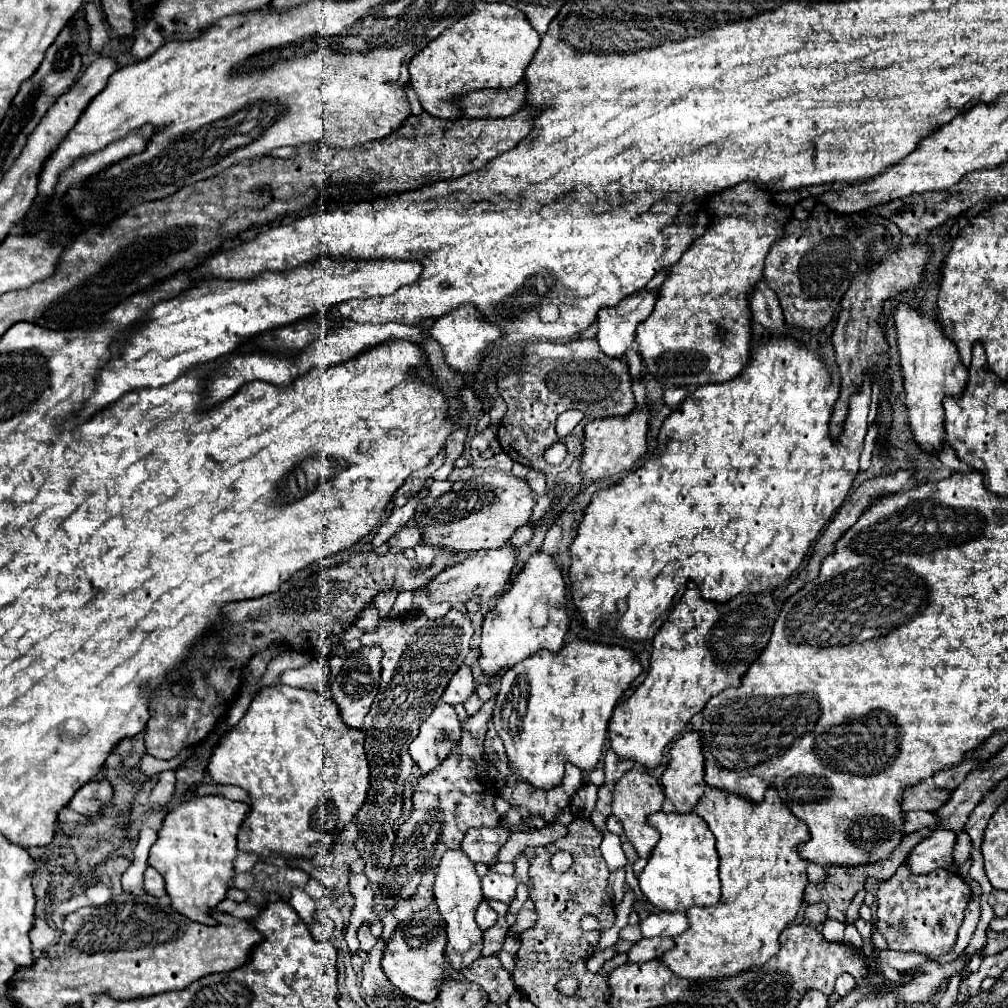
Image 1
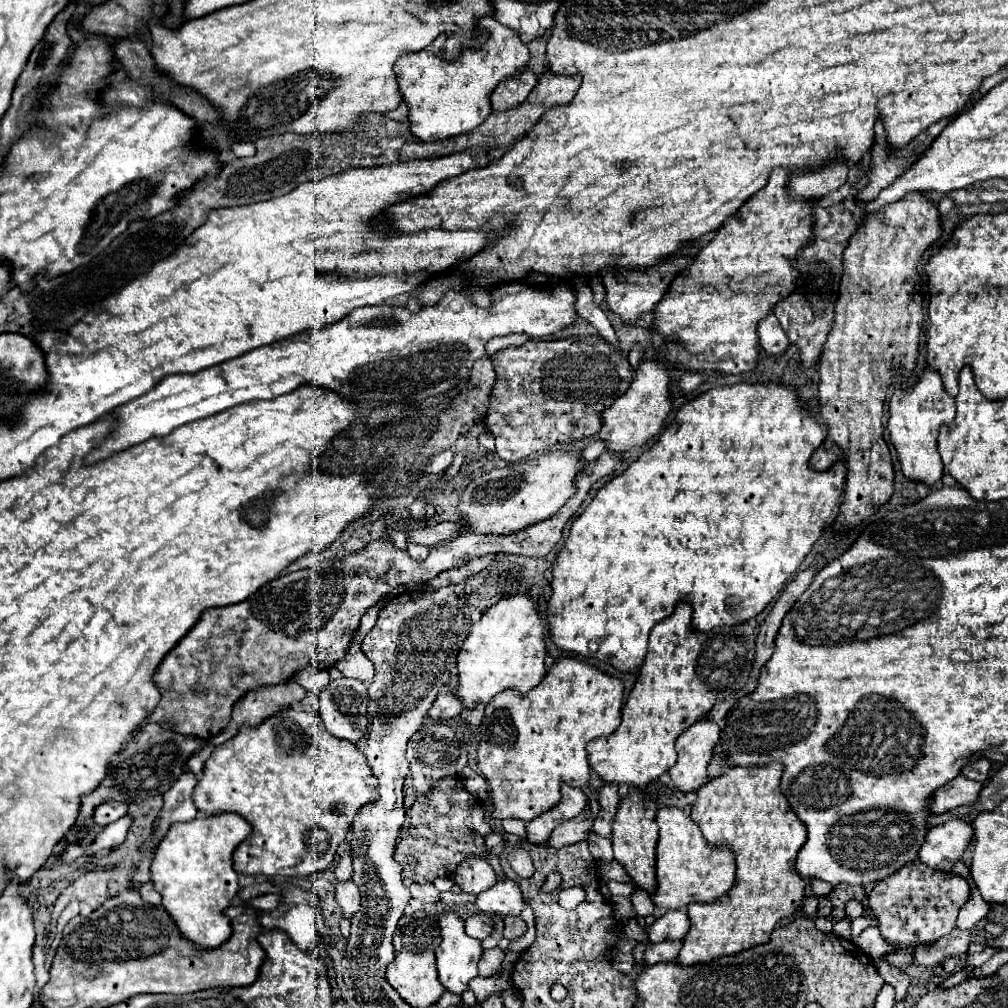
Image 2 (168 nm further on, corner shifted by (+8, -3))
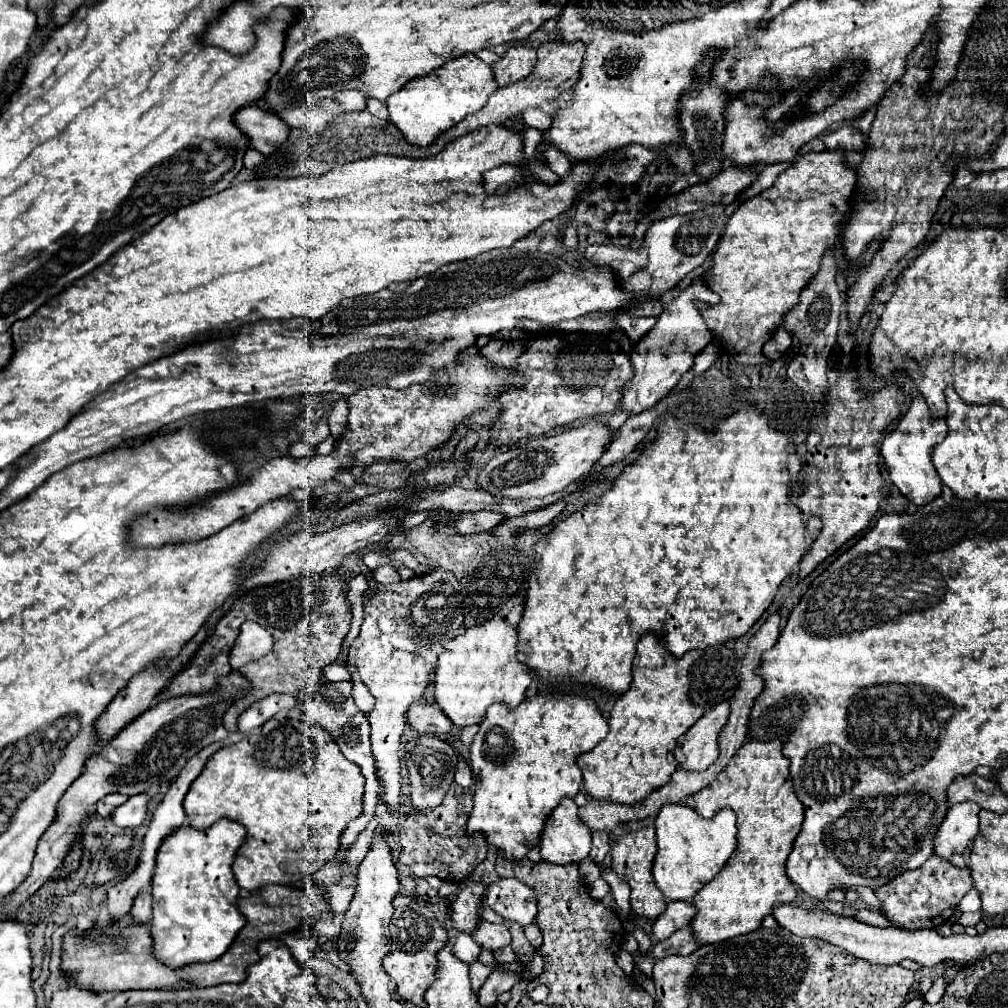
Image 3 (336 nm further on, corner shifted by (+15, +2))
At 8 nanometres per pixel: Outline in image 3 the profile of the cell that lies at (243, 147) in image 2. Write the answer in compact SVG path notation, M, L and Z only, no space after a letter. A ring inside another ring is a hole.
M250 149L244 155L244 167L252 170L255 167L259 166L264 159L265 157L261 153L254 149Z

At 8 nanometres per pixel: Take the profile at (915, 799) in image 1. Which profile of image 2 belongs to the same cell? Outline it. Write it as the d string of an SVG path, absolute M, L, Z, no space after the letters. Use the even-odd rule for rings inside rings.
M958 776L952 782L940 786L932 794L932 800L928 802L928 808L934 814L942 814L942 812L948 812L952 808L972 804L976 800L976 796L980 794L980 790L982 790L980 782L974 782L974 780L968 780L964 776Z

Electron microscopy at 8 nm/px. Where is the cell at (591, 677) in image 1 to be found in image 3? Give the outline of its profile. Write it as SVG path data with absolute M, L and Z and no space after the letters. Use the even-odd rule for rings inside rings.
M537 693L531 699L525 699L517 709L507 711L507 707L493 705L485 715L485 723L479 725L479 731L471 745L471 771L473 771L473 811L467 821L467 835L473 837L481 833L483 839L511 863L521 861L529 853L529 845L539 845L541 831L547 817L559 805L563 797L575 797L581 791L581 771L575 759L591 751L605 735L609 725L603 719L601 711L591 699L577 695L551 695Z

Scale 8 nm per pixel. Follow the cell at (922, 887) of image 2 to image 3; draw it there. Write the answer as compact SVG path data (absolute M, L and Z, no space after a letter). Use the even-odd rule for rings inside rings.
M937 855L929 857L925 865L917 871L907 871L893 879L891 883L879 887L875 895L883 901L883 913L893 921L895 927L901 929L935 929L949 921L955 913L963 895L973 887L971 869L969 867L955 867L947 859Z

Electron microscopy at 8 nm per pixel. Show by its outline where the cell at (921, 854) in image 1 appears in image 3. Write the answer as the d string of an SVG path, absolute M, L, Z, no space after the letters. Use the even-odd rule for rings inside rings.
M965 801L949 807L945 823L941 823L935 839L935 855L951 859L955 853L965 853L979 833L979 805Z

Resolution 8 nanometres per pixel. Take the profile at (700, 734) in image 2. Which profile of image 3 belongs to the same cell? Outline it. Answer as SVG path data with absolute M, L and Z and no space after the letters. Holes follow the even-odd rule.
M729 701L717 703L679 739L677 761L691 771L707 769L719 757L717 737L729 719Z

